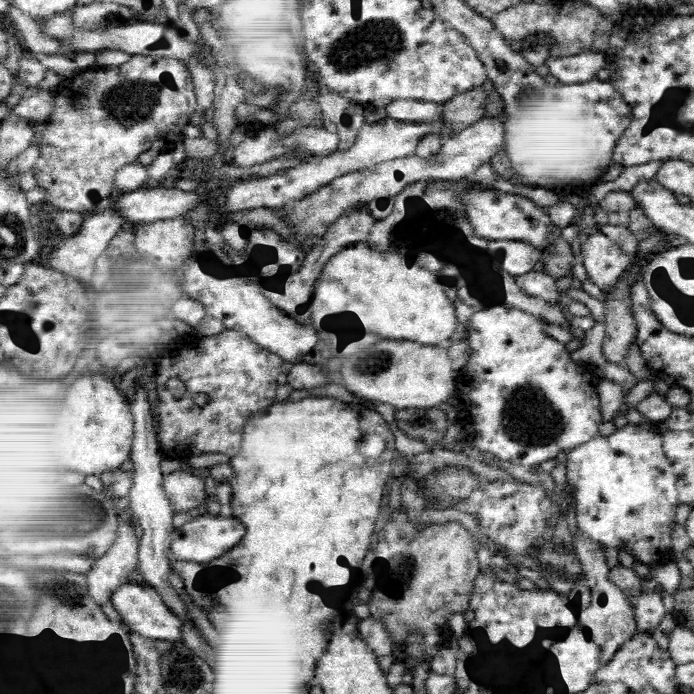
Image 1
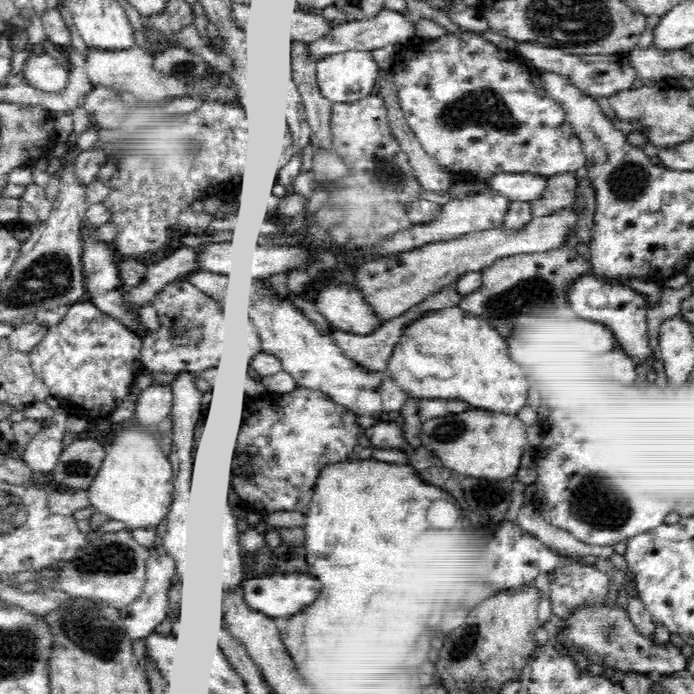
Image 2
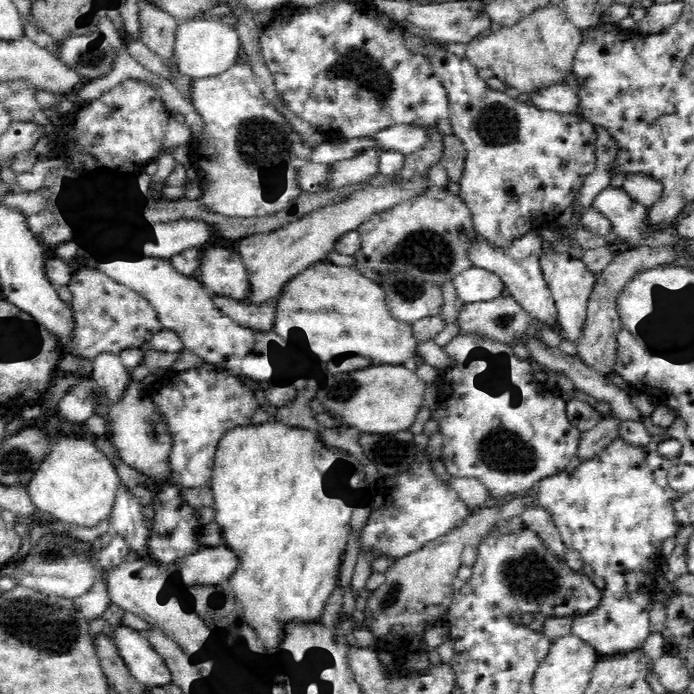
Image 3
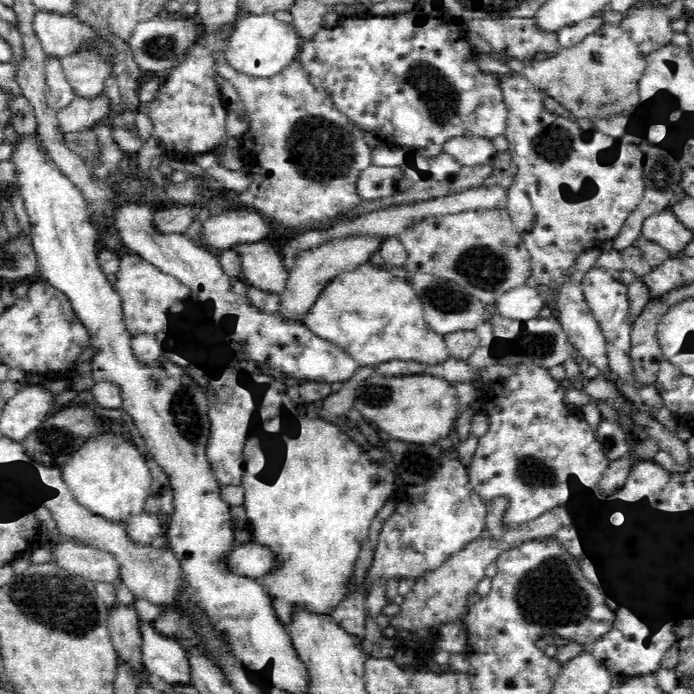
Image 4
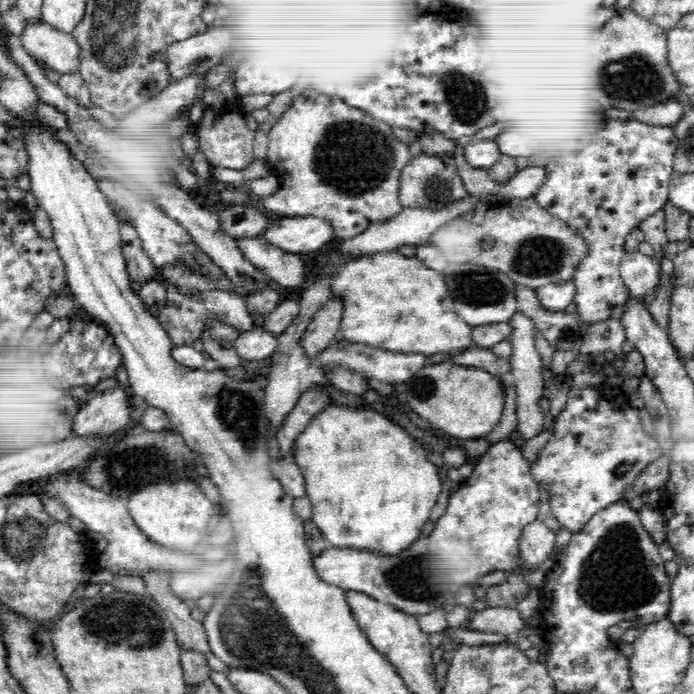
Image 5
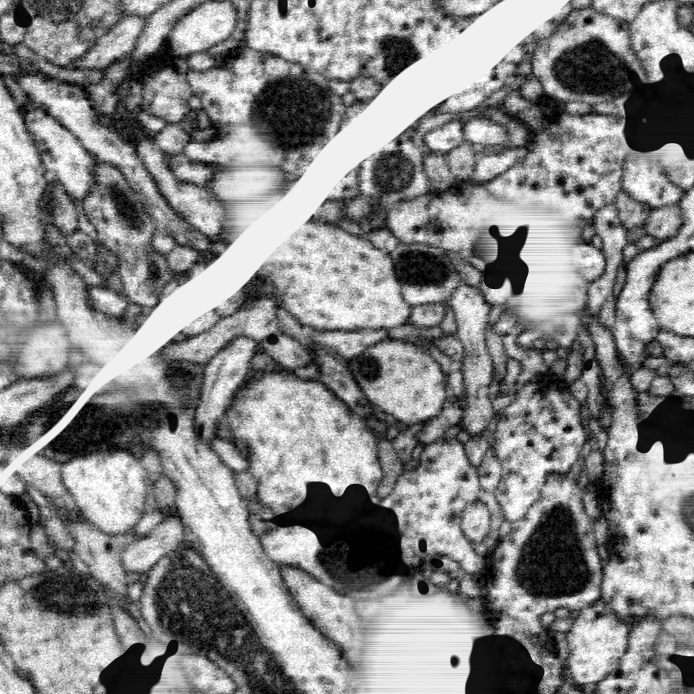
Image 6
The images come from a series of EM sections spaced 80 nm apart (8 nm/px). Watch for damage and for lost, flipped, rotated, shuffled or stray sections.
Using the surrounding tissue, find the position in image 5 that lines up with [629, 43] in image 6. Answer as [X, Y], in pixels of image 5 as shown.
[670, 53]

